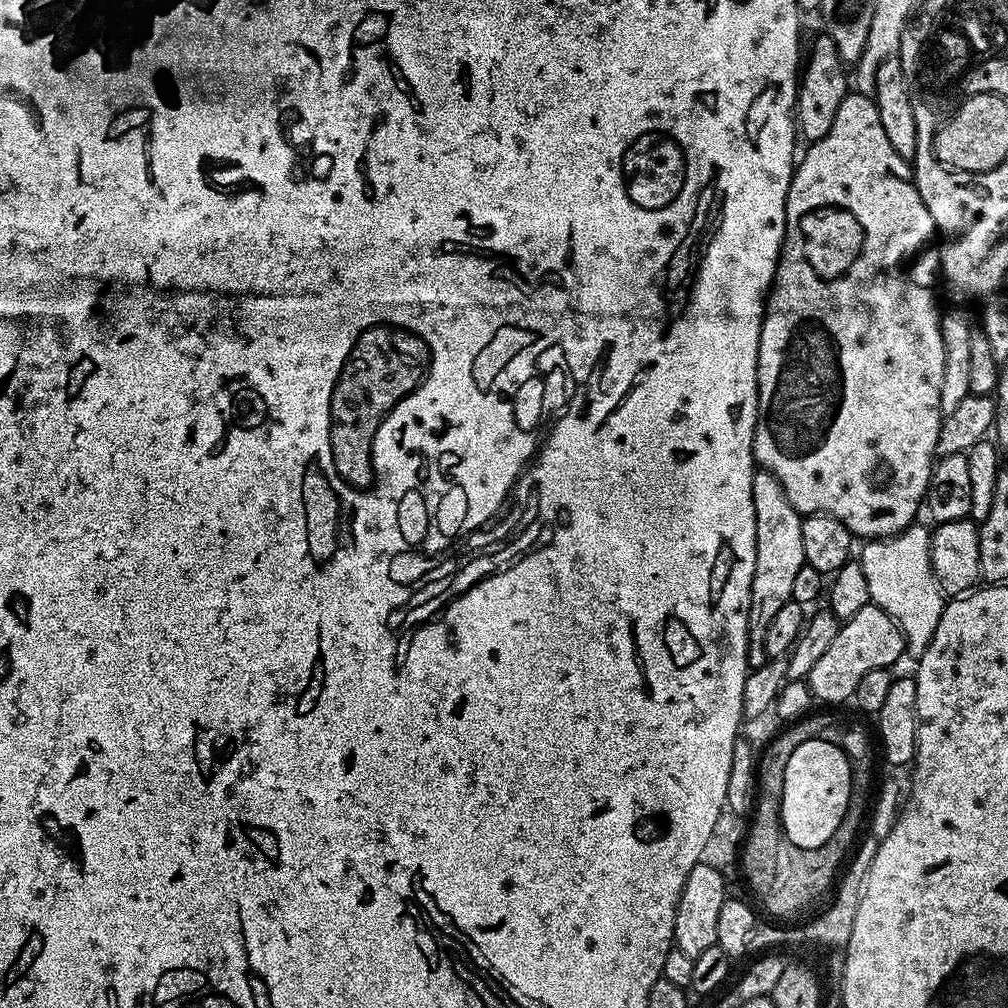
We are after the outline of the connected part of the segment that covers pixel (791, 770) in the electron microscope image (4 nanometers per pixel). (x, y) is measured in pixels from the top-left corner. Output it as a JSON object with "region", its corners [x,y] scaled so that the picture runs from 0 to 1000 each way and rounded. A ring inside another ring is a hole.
{"region":[[[813,732],[796,736],[780,759],[774,811],[778,826],[797,841],[814,841],[829,828],[843,796],[844,760],[840,748],[831,739]]]}

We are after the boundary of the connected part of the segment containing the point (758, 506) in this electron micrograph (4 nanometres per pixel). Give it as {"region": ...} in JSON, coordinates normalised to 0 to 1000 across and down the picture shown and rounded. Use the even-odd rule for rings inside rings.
{"region":[[[761,466],[746,470],[746,493],[750,511],[750,553],[744,581],[744,605],[742,606],[742,662],[754,663],[760,656],[758,634],[764,617],[772,605],[786,595],[788,572],[798,561],[796,546],[796,513],[784,502],[776,478]]]}

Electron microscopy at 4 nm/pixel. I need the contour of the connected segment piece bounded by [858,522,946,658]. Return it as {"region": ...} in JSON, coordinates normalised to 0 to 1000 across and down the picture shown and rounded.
{"region":[[[907,518],[890,532],[865,534],[858,540],[861,541],[854,546],[853,551],[851,548],[851,557],[855,569],[859,571],[864,598],[883,609],[897,631],[900,650],[912,653],[919,641],[923,641],[927,625],[931,625],[931,613],[935,613],[938,598],[925,564],[922,525],[917,525],[913,518]]]}

